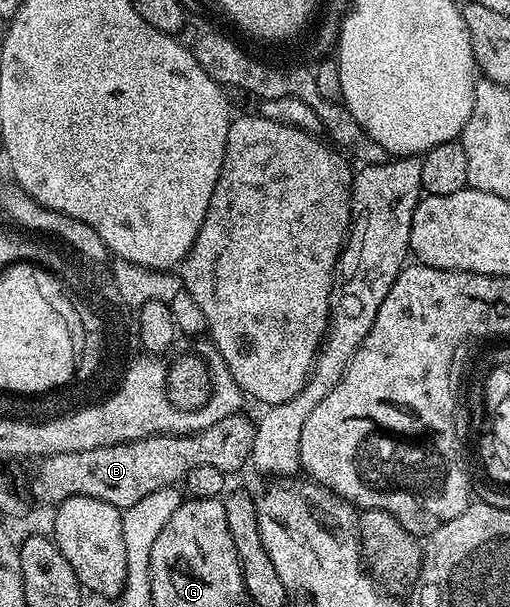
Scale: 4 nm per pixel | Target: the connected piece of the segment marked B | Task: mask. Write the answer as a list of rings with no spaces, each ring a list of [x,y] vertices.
[[[237,413],[230,417],[222,417],[222,421],[210,425],[204,431],[194,431],[190,435],[155,434],[148,439],[133,439],[127,443],[116,443],[112,447],[99,447],[78,453],[45,455],[31,464],[33,467],[28,475],[29,492],[27,491],[27,494],[29,496],[32,494],[40,503],[51,503],[51,505],[57,505],[66,501],[67,498],[81,495],[97,498],[123,509],[133,505],[148,493],[179,484],[184,476],[190,473],[190,469],[198,469],[198,465],[214,465],[214,469],[225,473],[238,470],[243,463],[249,462],[255,432],[255,422],[251,418],[248,420],[244,413]]]

